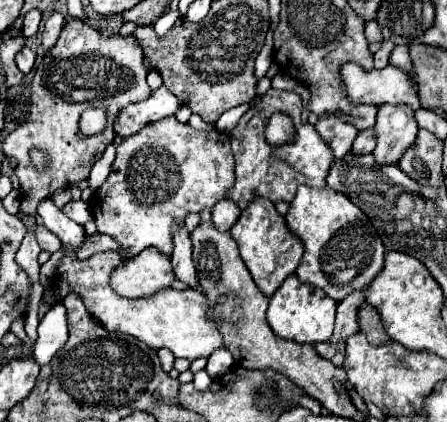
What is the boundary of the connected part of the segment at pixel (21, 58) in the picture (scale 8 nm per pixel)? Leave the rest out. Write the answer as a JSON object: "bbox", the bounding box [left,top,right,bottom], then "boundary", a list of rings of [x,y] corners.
{"bbox":[16,46,36,74],"boundary":[[[24,46],[24,48],[16,54],[16,66],[20,68],[22,74],[28,74],[28,72],[32,70],[34,60],[36,60],[36,54],[34,54],[28,46]]]}

